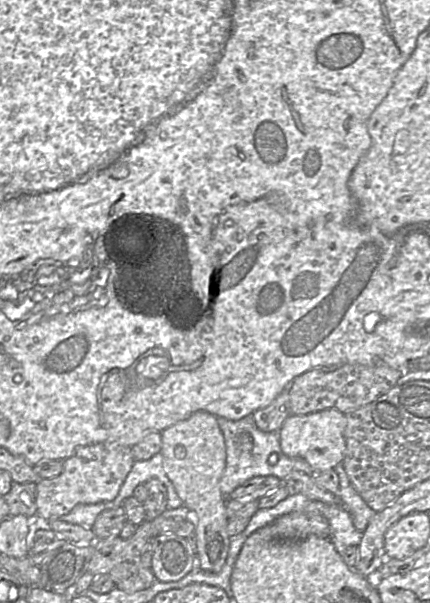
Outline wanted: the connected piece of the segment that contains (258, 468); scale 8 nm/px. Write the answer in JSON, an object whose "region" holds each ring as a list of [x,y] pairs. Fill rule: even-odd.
{"region":[[[252,415],[236,421],[224,417],[216,417],[216,419],[224,435],[226,445],[226,467],[220,481],[220,488],[224,496],[229,496],[237,487],[254,477],[275,476],[283,480],[292,471],[312,475],[314,470],[307,461],[298,457],[288,457],[284,454],[280,445],[279,431],[261,431]],[[241,434],[250,436],[253,443],[251,451],[242,451],[240,449],[239,435]]]}

